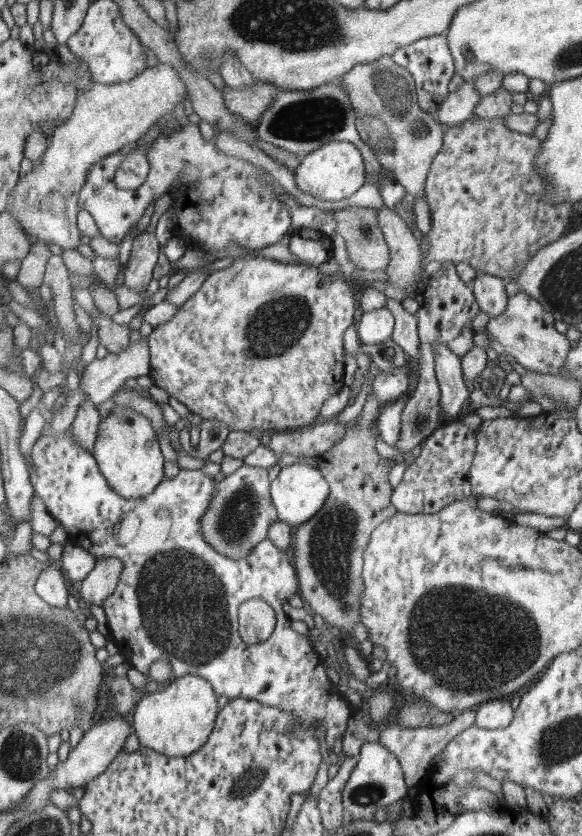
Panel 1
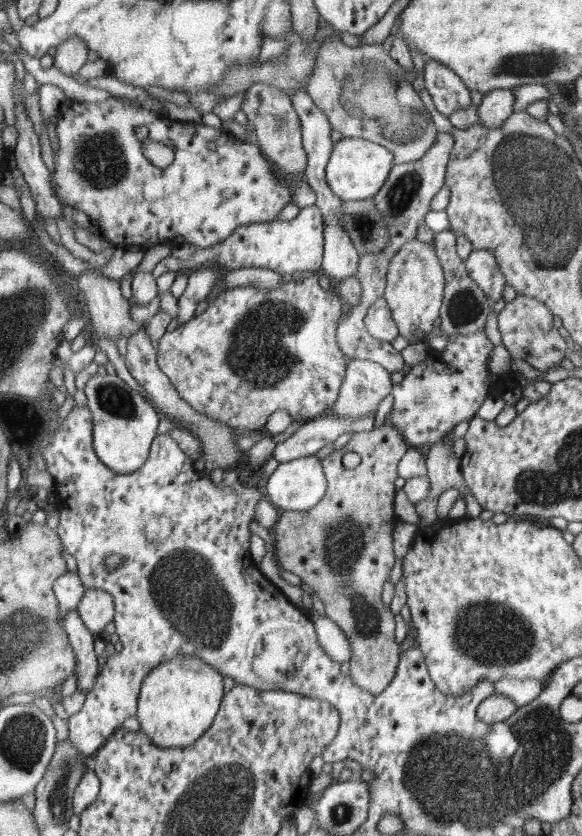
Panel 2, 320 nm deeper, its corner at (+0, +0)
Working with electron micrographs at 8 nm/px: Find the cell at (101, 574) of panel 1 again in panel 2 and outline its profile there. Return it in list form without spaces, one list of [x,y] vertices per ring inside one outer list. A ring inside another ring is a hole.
[[[86,588],[83,597],[77,607],[79,617],[83,623],[100,637],[104,628],[113,621],[115,605],[108,591],[97,588]]]

